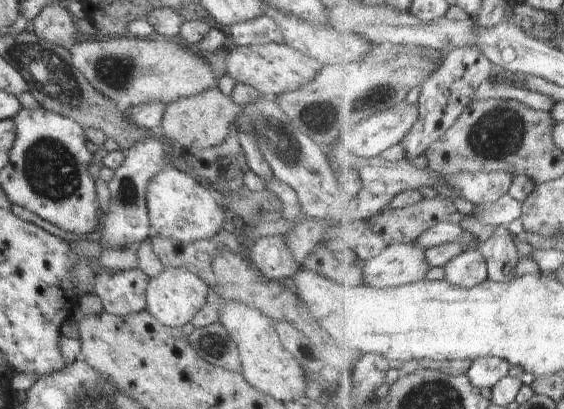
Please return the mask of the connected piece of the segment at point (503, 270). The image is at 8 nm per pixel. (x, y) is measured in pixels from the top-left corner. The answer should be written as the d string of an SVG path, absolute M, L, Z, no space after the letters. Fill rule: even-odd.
M507 225L495 228L493 235L481 244L480 251L489 261L489 279L498 282L508 282L516 275L520 262L518 241L512 236Z

